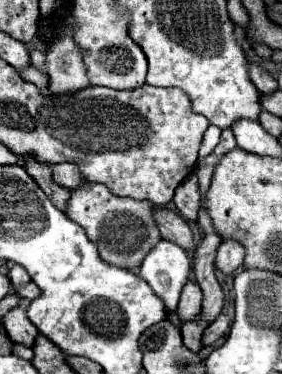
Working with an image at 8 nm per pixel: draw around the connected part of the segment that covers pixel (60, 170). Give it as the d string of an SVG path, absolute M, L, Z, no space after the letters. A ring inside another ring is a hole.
M72 163L52 165L52 179L54 179L54 183L58 183L60 187L70 189L70 191L76 189L82 183L82 177L80 177L78 167L74 167Z

